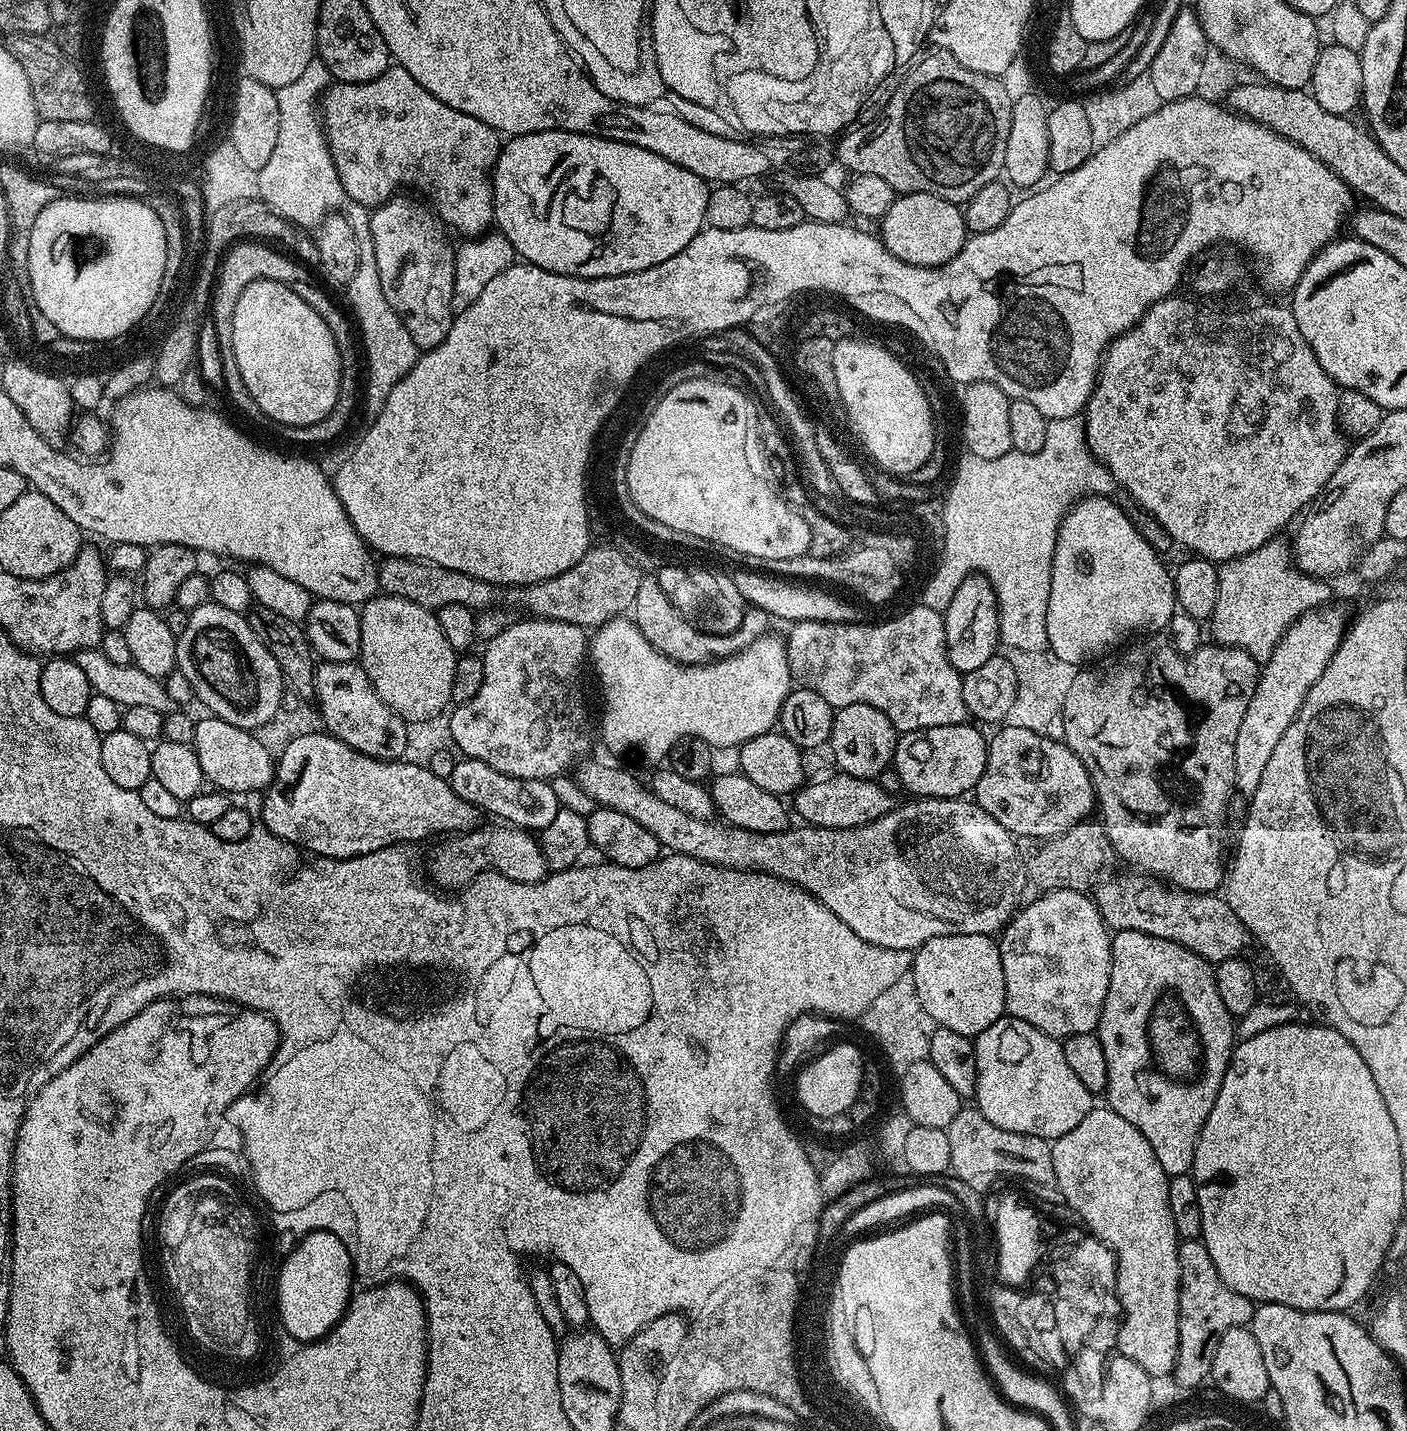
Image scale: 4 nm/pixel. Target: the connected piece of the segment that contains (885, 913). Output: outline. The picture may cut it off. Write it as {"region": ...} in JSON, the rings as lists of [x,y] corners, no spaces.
{"region":[[[588,758],[577,763],[574,773],[576,772],[577,786],[593,800],[591,802],[593,805],[618,810],[618,814],[626,814],[629,818],[634,818],[634,822],[646,826],[646,830],[650,830],[650,834],[654,834],[654,838],[658,838],[661,849],[667,850],[669,853],[698,858],[707,864],[719,864],[721,868],[738,868],[742,872],[765,872],[771,876],[779,876],[782,880],[791,880],[799,888],[806,889],[815,900],[822,902],[826,906],[826,910],[830,910],[830,914],[838,914],[838,918],[842,918],[842,922],[846,922],[846,926],[850,926],[850,930],[854,930],[854,934],[858,934],[858,938],[862,938],[874,946],[886,946],[890,950],[912,952],[922,947],[926,942],[930,942],[930,938],[938,938],[939,936],[953,936],[954,934],[992,936],[999,933],[1013,917],[1013,914],[1009,911],[1011,889],[1008,888],[1008,884],[1010,883],[1013,859],[1016,857],[1015,839],[1011,832],[1006,831],[998,822],[994,822],[994,818],[990,814],[986,814],[986,810],[979,808],[971,799],[930,800],[927,798],[912,798],[909,799],[909,804],[904,804],[901,808],[900,805],[893,807],[892,811],[887,812],[882,818],[857,828],[813,828],[811,826],[795,828],[795,826],[789,826],[783,832],[764,834],[754,830],[742,830],[738,826],[725,824],[716,818],[710,820],[694,818],[690,814],[685,814],[682,810],[670,806],[670,802],[662,802],[662,798],[658,798],[658,794],[654,794],[651,787],[648,787],[645,783],[643,785],[634,773],[627,772],[624,768],[611,768],[608,764],[599,764],[598,761],[592,759]]]}

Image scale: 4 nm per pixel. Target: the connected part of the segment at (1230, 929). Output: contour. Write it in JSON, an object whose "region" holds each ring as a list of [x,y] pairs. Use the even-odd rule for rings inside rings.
{"region":[[[1136,870],[1124,871],[1128,872],[1122,873],[1121,876],[1112,876],[1109,880],[1101,879],[1094,888],[1096,909],[1102,914],[1109,929],[1116,932],[1134,930],[1142,934],[1150,934],[1154,938],[1166,938],[1166,942],[1178,942],[1178,946],[1198,954],[1213,966],[1243,953],[1244,943],[1249,943],[1250,940],[1248,931],[1244,929],[1242,922],[1238,922],[1238,914],[1234,914],[1234,910],[1230,910],[1223,895],[1207,892],[1184,892],[1181,888],[1151,874],[1141,874]]]}

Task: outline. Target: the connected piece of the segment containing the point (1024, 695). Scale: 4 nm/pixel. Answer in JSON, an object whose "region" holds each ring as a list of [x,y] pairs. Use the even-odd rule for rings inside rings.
{"region":[[[1007,649],[1008,660],[1014,666],[1016,693],[1014,706],[1010,706],[1006,720],[1008,724],[1020,726],[1028,724],[1026,730],[1036,728],[1034,734],[1042,734],[1051,740],[1060,740],[1064,734],[1064,703],[1068,680],[1074,682],[1078,671],[1077,665],[1062,662],[1050,651],[1035,652],[1034,650]]]}

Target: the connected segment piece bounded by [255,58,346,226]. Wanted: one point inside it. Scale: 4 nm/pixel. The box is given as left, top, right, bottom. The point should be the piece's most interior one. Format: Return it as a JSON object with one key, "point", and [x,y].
{"point":[300,183]}

